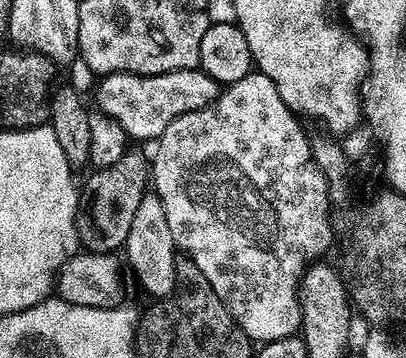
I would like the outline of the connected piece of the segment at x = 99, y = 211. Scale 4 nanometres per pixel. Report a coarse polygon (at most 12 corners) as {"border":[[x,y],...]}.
{"border":[[129,148],[82,185],[75,216],[89,252],[126,245],[150,159]]}

